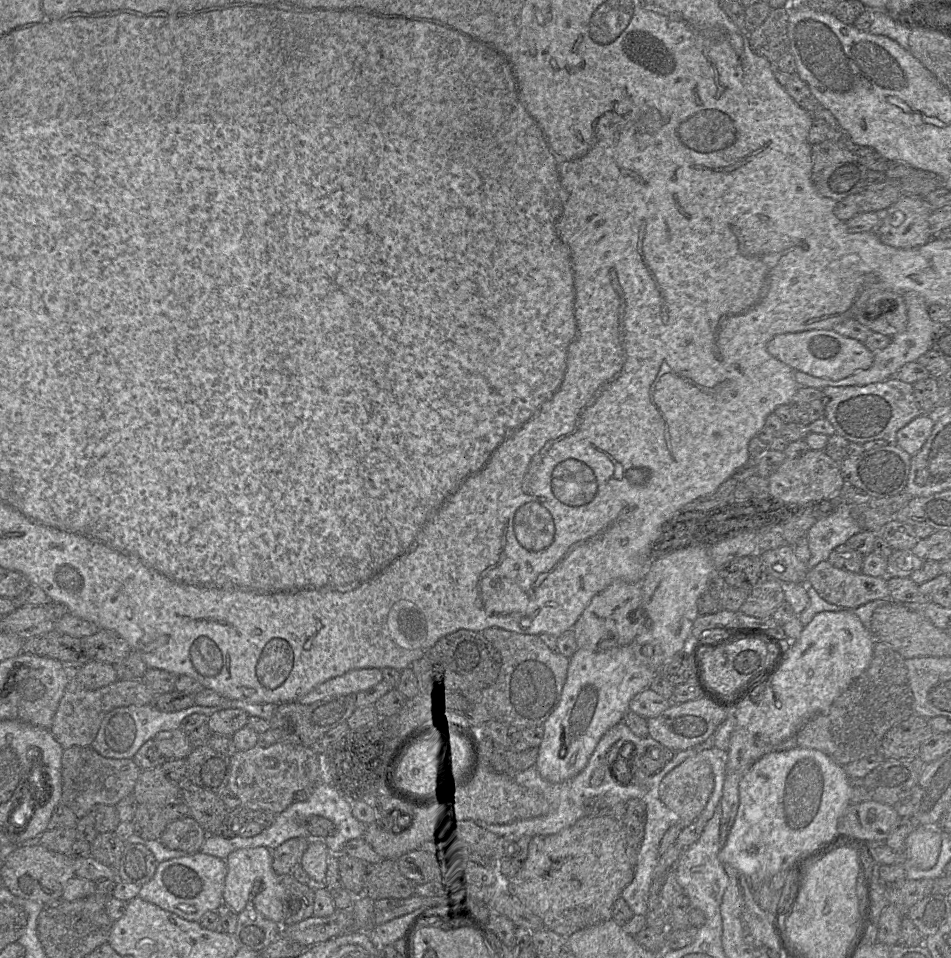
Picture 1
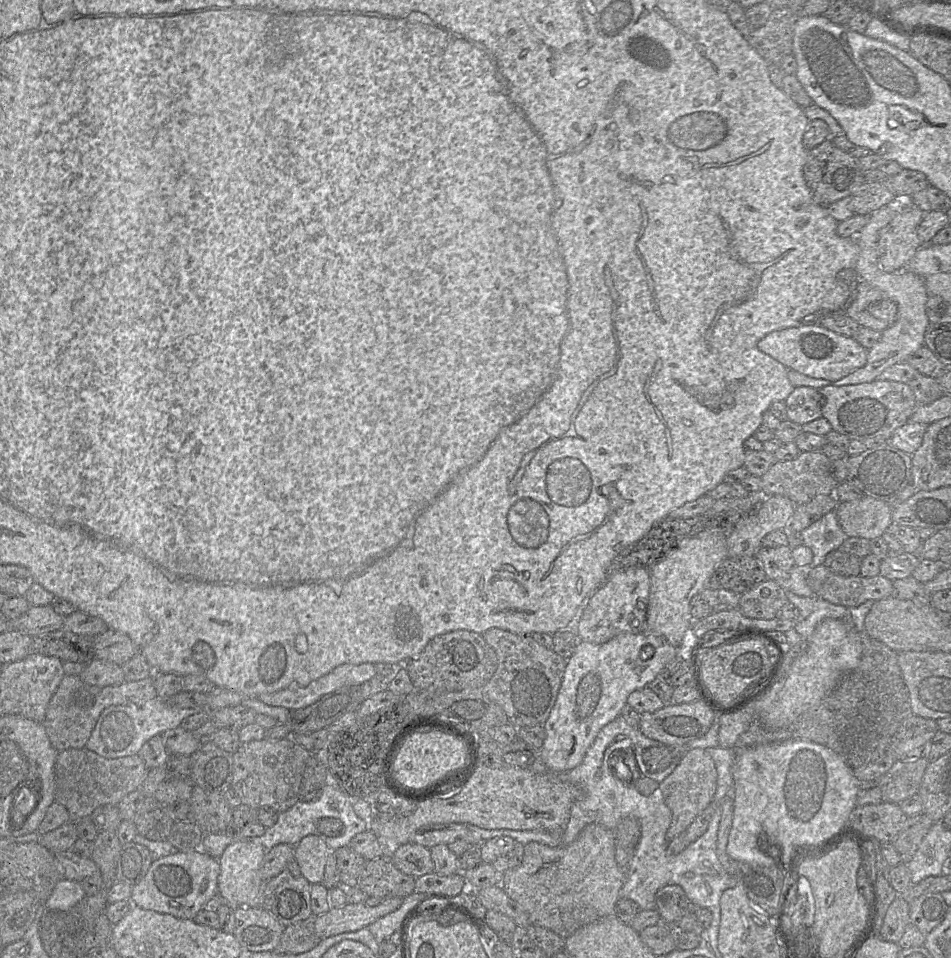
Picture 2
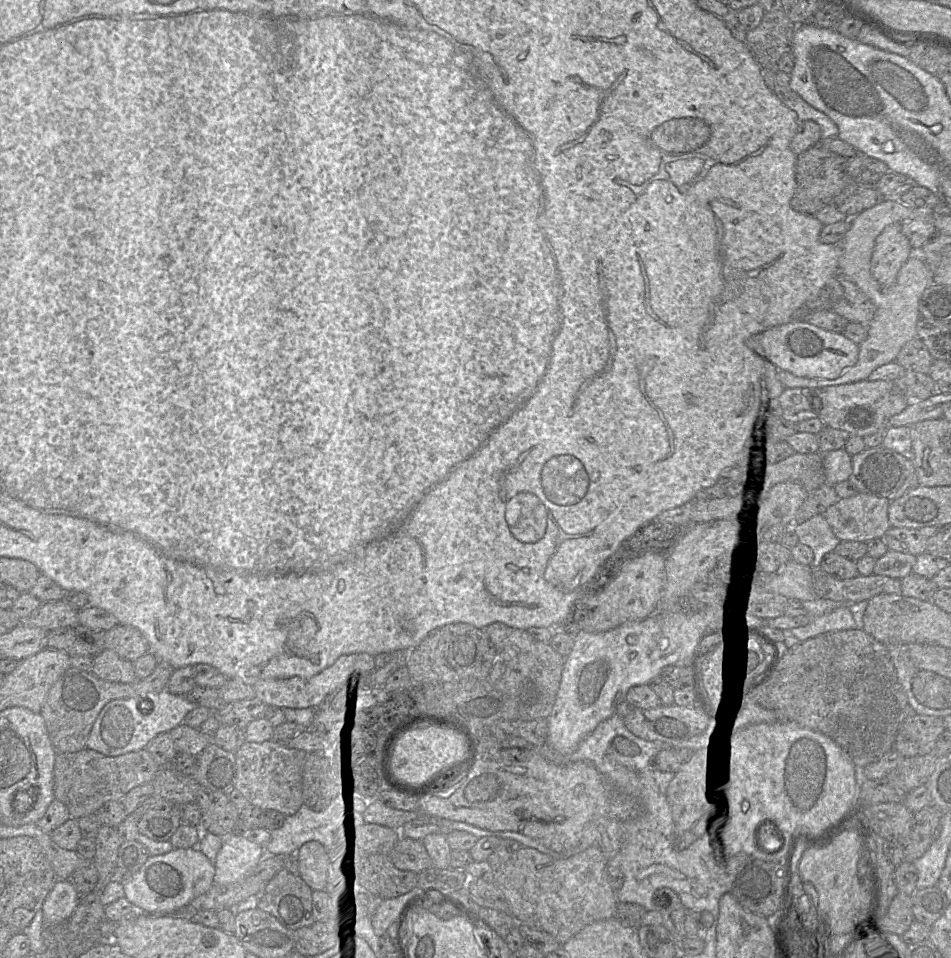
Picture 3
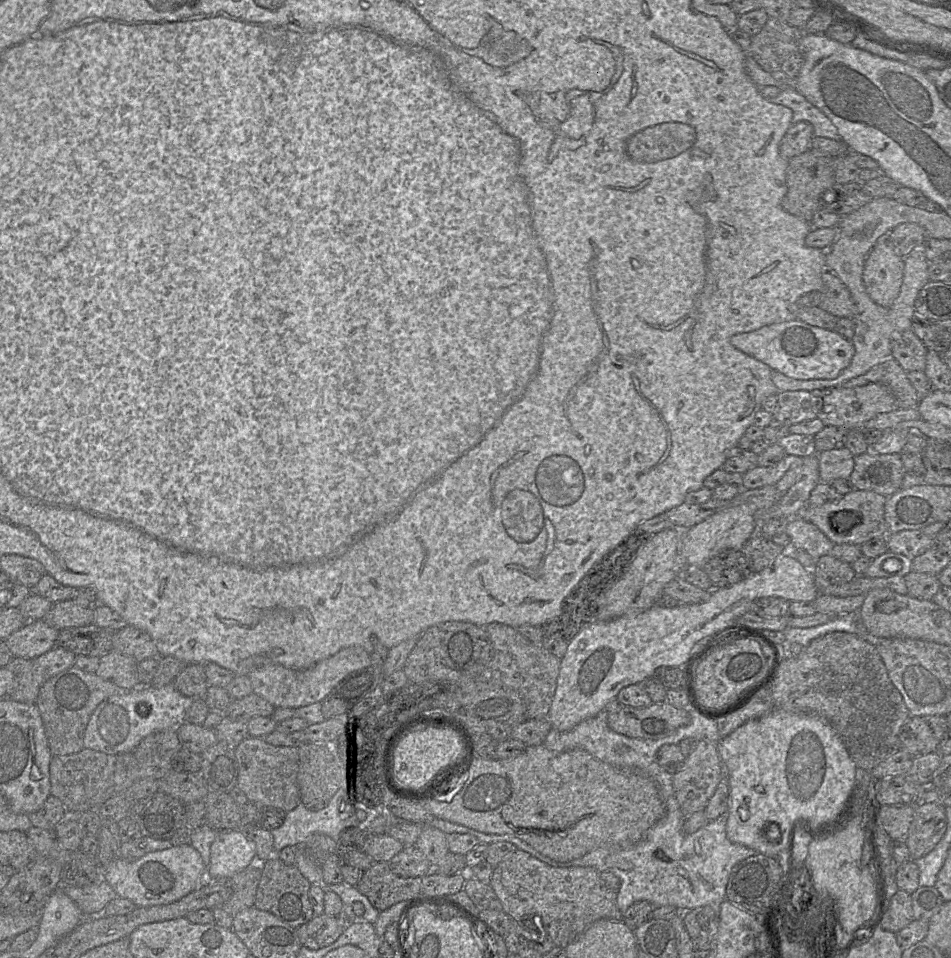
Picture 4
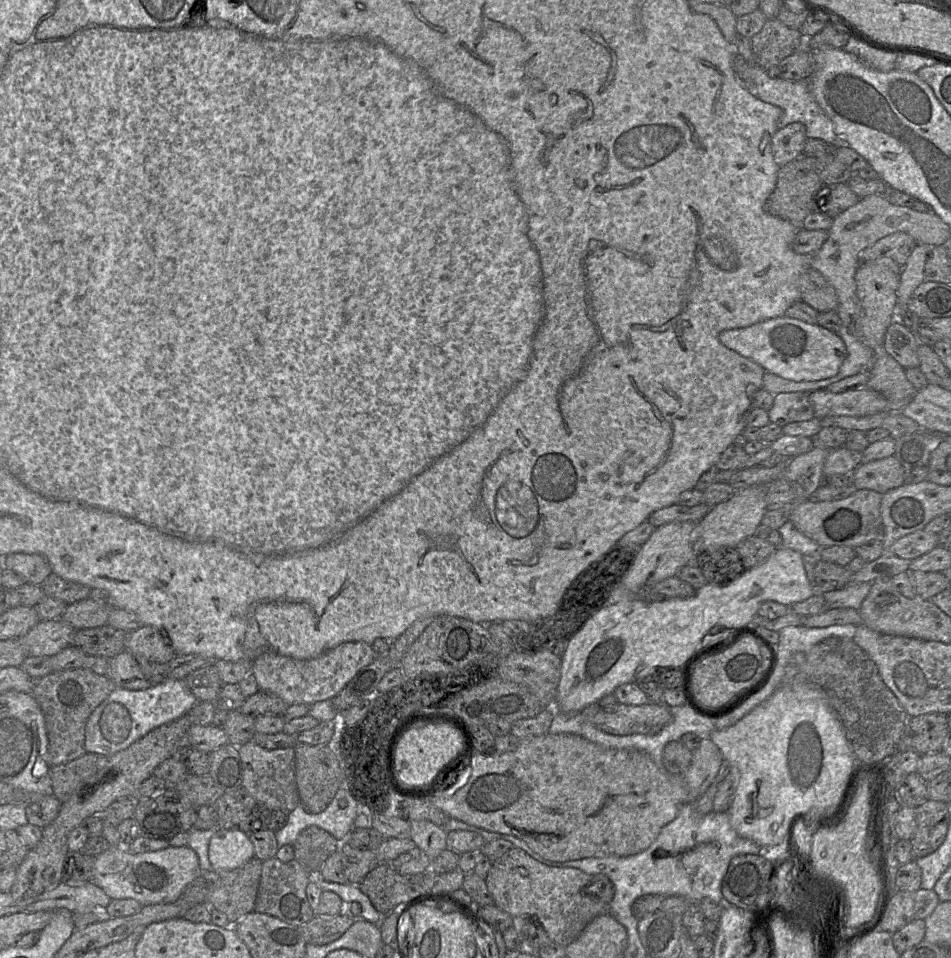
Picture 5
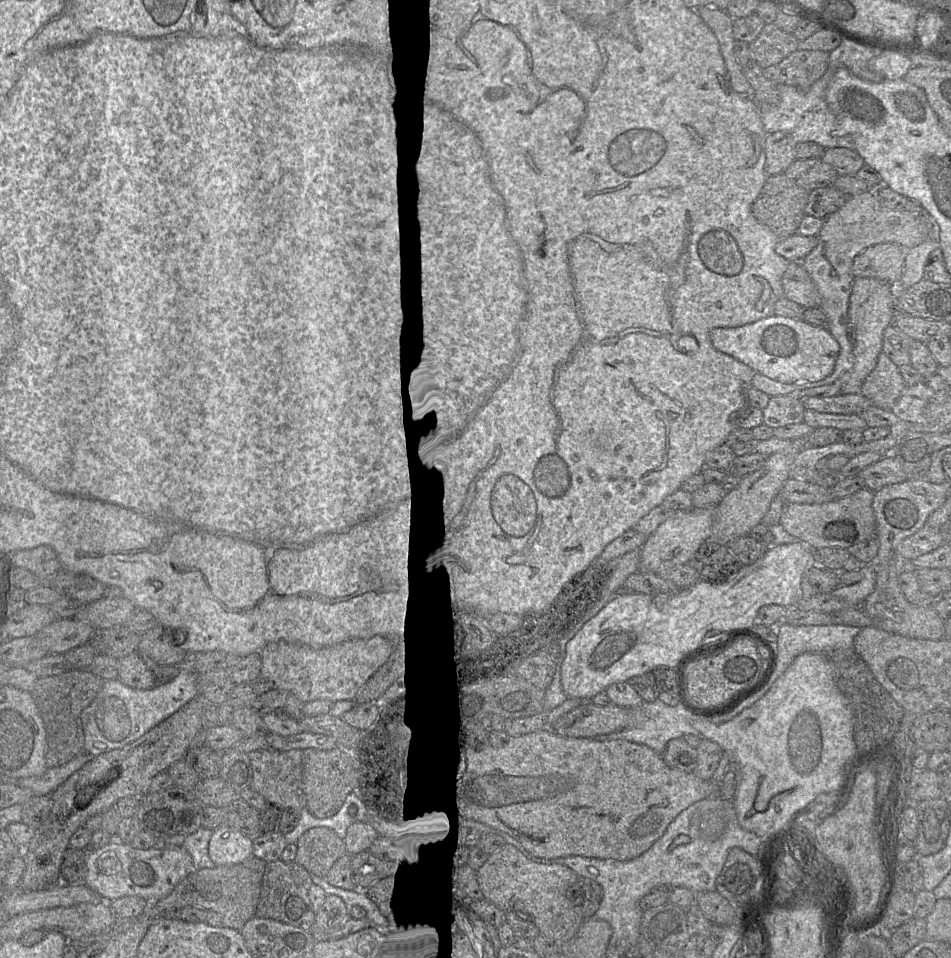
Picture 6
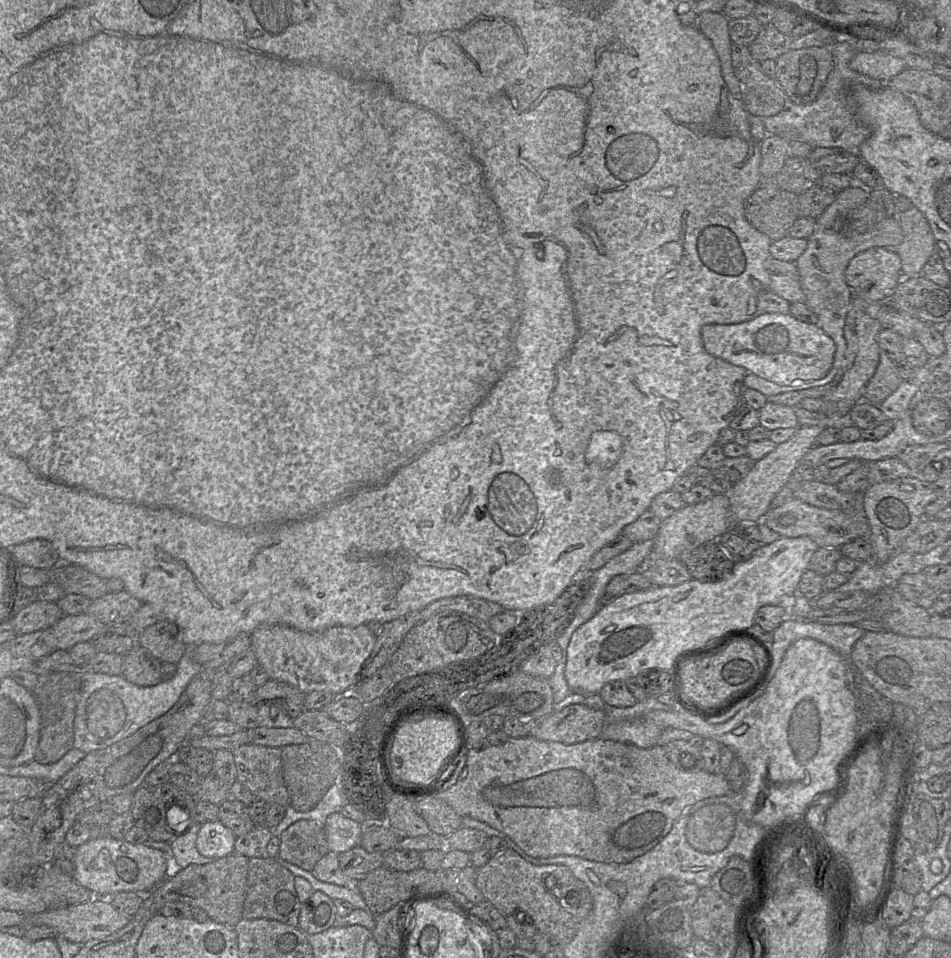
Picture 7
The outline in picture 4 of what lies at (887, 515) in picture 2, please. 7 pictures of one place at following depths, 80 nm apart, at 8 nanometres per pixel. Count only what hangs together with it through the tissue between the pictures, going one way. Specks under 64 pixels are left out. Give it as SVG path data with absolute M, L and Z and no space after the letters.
M854 489L840 499L820 506L805 506L798 517L814 524L834 544L863 543L875 537L886 537L888 528L884 518L887 497L870 490Z

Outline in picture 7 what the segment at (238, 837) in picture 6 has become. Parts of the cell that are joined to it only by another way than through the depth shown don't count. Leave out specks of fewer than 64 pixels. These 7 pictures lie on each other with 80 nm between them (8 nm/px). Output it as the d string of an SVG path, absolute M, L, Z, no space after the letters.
M218 820L200 825L196 848L200 855L211 860L224 858L234 853L234 833Z

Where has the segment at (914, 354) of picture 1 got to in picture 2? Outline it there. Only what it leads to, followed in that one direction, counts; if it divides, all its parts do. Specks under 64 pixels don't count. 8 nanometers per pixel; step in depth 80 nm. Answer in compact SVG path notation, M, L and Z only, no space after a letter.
M893 204L872 212L868 215L865 226L855 236L859 248L856 271L863 281L886 292L897 303L898 311L895 322L881 331L881 337L878 342L868 349L867 362L863 367L856 369L839 380L813 378L796 370L788 369L788 378L795 387L822 388L825 386L843 386L871 382L878 379L879 375L887 367L899 362L906 362L910 355L924 345L924 334L930 321L925 311L928 292L923 279L908 269L902 269L894 273L884 272L878 261L879 233L894 218L900 208L900 206Z

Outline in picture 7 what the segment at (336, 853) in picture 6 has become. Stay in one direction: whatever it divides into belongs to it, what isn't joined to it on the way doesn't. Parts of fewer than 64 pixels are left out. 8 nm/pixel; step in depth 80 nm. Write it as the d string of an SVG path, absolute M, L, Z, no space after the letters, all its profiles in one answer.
M312 820L297 821L282 832L279 839L279 858L310 873L317 862L330 851L324 827Z

